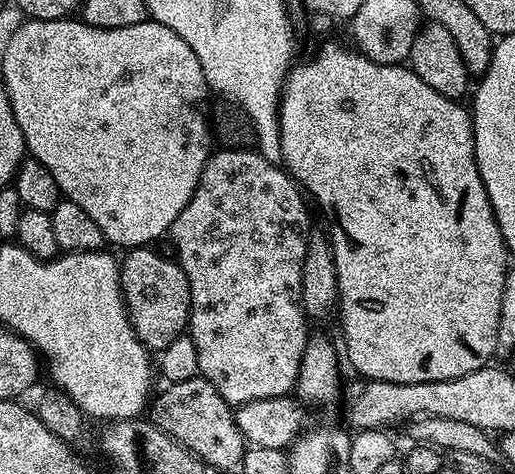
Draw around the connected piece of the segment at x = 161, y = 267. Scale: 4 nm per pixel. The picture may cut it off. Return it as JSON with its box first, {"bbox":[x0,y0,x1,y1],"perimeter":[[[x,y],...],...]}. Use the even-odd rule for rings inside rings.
{"bbox":[120,246,190,353],"perimeter":[[[153,246],[131,247],[121,256],[120,270],[122,272],[122,296],[126,302],[126,312],[130,314],[130,324],[136,337],[147,351],[157,353],[163,351],[176,337],[180,337],[187,330],[190,322],[190,286],[184,269],[173,258],[165,259],[154,252]]]}

